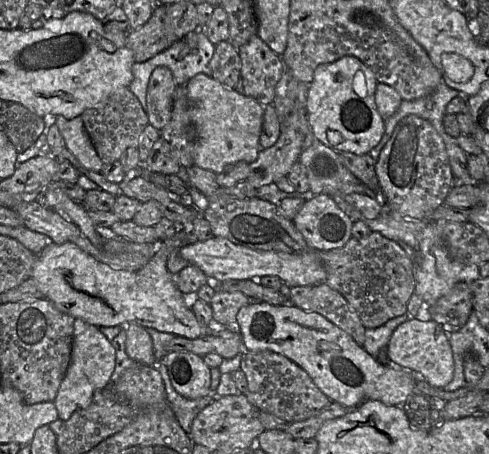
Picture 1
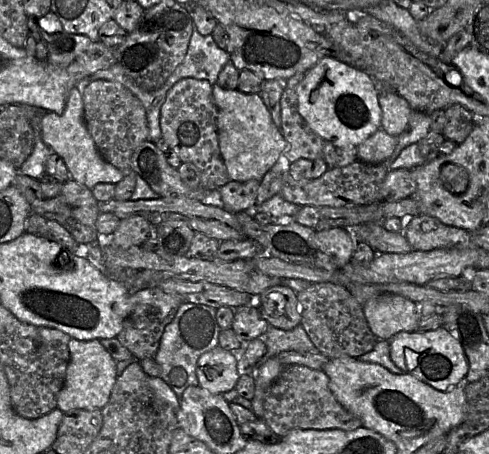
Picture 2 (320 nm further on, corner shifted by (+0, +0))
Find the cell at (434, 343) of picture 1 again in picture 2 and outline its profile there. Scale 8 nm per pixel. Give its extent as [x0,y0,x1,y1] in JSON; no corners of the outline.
[389,326,469,391]

